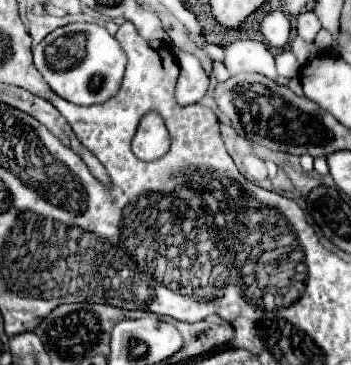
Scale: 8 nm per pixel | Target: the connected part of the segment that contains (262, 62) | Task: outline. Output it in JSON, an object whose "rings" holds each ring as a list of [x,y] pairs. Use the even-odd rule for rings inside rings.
{"rings":[[[241,39],[225,47],[225,67],[229,69],[231,75],[253,71],[269,79],[277,79],[275,59],[263,41]]]}

